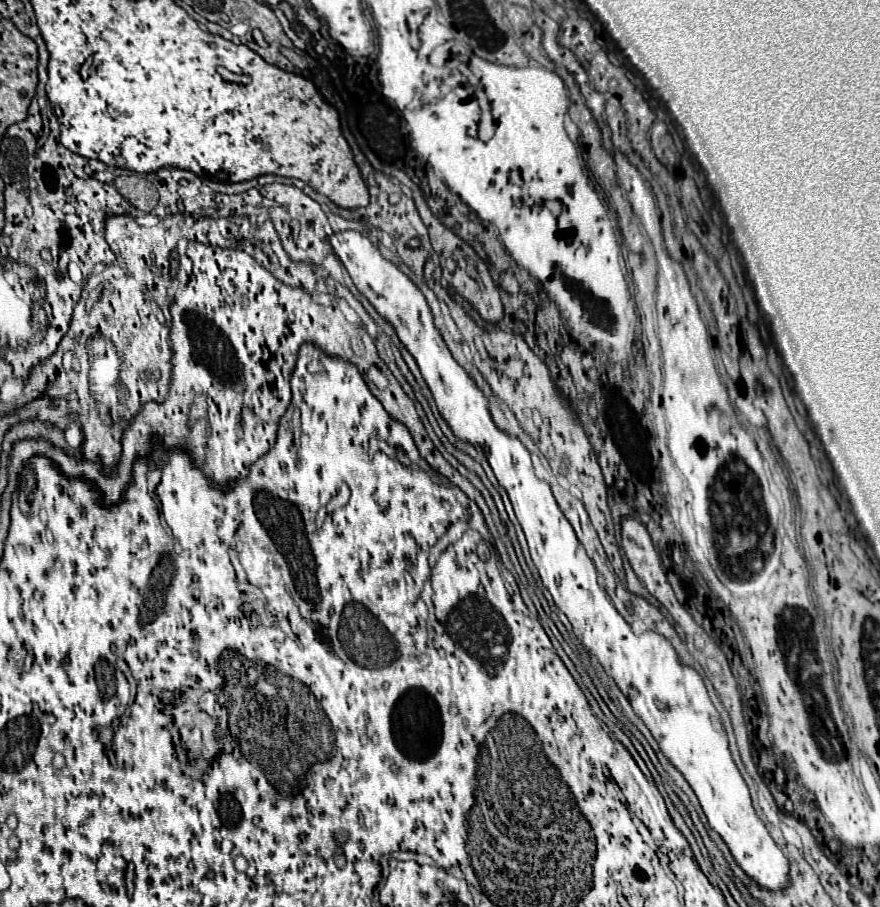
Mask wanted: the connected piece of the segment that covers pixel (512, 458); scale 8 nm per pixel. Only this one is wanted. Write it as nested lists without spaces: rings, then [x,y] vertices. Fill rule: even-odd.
[[[339,231],[329,235],[327,241],[349,271],[359,293],[365,295],[375,311],[395,327],[401,343],[417,361],[421,375],[433,393],[437,409],[449,423],[455,437],[483,449],[499,485],[503,485],[509,493],[543,585],[549,589],[555,605],[567,615],[575,631],[581,631],[581,641],[587,651],[595,655],[605,673],[615,679],[633,711],[649,727],[661,747],[661,753],[691,785],[711,829],[721,835],[737,865],[761,889],[783,891],[789,883],[789,861],[753,811],[747,783],[733,763],[725,727],[721,725],[721,717],[713,707],[699,673],[693,667],[679,663],[673,645],[663,635],[655,631],[635,635],[629,623],[613,607],[607,591],[597,581],[593,561],[587,557],[571,523],[561,513],[549,483],[541,483],[535,477],[531,455],[523,443],[497,429],[491,419],[487,399],[449,353],[433,323],[431,309],[415,283],[391,261],[387,261],[363,233]]]

